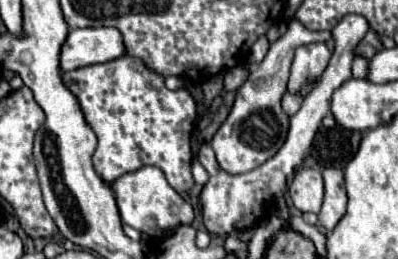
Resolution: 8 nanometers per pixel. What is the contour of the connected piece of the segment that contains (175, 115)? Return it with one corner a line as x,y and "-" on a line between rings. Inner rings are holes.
123,55
107,63
67,71
61,75
61,79
63,79
63,85
77,97
87,125
95,131
99,139
99,145
93,155
93,165
97,175
107,185
111,185
115,179
119,179
125,173
137,171
143,165
161,165
165,179
177,193
189,191
195,185
191,173
193,161
191,135
197,123
197,105
189,91
183,91
183,89
169,91
161,75
157,75
155,71
149,71
141,63
141,59
133,59
131,55

